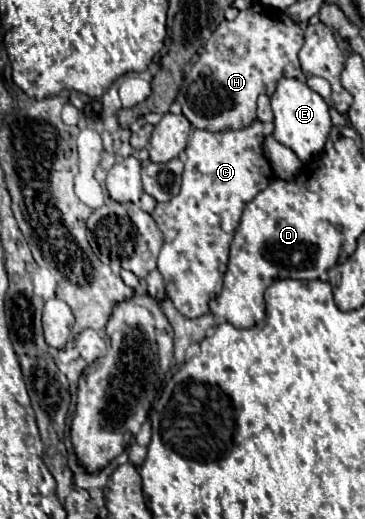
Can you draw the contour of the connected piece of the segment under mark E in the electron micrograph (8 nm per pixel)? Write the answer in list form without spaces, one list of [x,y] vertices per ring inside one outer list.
[[[280,78],[276,92],[272,94],[272,110],[274,110],[274,124],[276,124],[274,138],[282,146],[294,150],[302,162],[312,160],[312,156],[318,156],[324,150],[324,144],[332,128],[330,108],[318,92],[308,88],[304,80]]]

